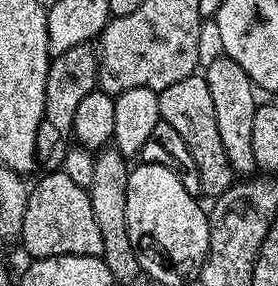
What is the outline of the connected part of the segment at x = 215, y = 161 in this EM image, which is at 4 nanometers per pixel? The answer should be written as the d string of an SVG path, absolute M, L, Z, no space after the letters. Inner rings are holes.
M195 73L184 77L184 81L176 81L176 85L168 85L168 89L158 92L158 100L162 122L172 125L172 129L180 133L184 145L188 145L188 153L192 153L192 161L196 161L202 195L223 195L231 183L235 182L236 176L228 161L228 153L224 153L220 129L216 129L216 109L212 106L212 96L205 74Z

